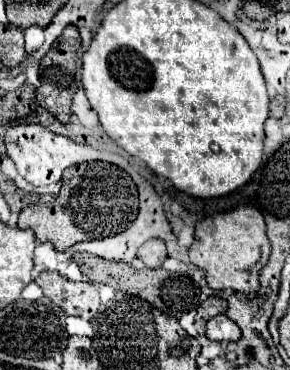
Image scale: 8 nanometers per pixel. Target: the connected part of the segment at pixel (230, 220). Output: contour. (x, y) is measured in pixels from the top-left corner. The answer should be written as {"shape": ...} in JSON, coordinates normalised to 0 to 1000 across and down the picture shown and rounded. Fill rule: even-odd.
{"shape":[[[824,557],[797,573],[755,573],[755,578],[728,578],[714,584],[693,605],[679,605],[672,616],[672,654],[652,670],[652,697],[659,708],[693,724],[707,735],[714,768],[734,784],[810,784],[852,805],[886,805],[893,795],[893,724],[886,714],[914,719],[921,697],[934,681],[934,654],[921,643],[921,622],[914,622],[914,595],[900,584],[893,568],[879,568],[872,557]]]}

